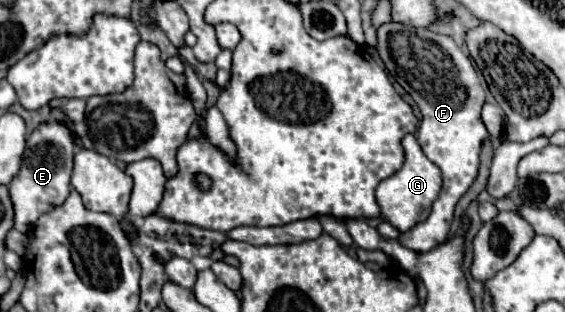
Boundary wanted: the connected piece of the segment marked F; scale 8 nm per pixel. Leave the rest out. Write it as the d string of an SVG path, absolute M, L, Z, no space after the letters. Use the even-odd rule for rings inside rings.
M394 21L384 23L378 27L378 53L390 77L412 95L418 109L422 111L418 143L424 155L440 167L444 177L442 191L428 219L400 235L400 245L426 253L438 245L436 239L446 239L454 217L454 207L478 175L480 149L484 139L490 139L480 119L484 91L470 57L464 55L462 49L446 35L438 35L428 29L410 29Z

